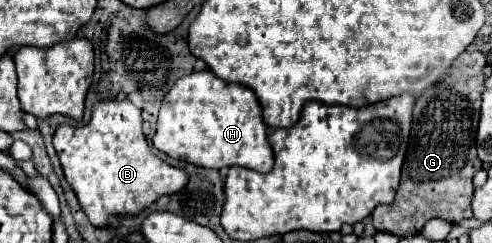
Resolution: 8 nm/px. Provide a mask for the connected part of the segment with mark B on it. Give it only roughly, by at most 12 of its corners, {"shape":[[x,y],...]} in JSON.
{"shape":[[97,101],[53,135],[85,215],[135,215],[187,183],[149,149],[141,109]]}

